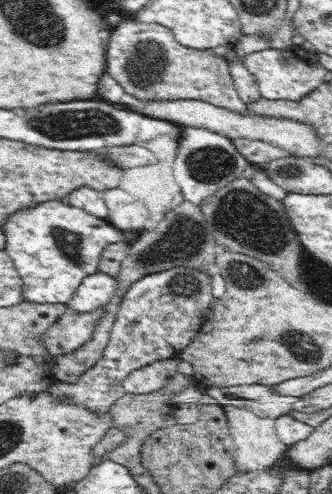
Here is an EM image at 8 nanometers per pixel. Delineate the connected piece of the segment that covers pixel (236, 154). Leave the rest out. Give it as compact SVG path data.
M195 127L183 128L178 139L178 149L174 161L174 177L181 188L186 202L199 204L218 189L241 177L249 161L233 145L231 139Z

